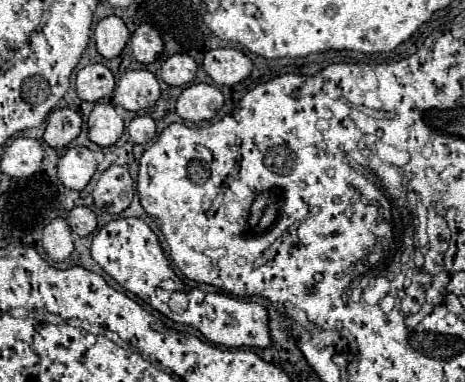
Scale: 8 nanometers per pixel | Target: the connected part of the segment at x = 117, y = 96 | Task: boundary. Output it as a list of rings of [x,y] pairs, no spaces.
[[[146,69],[126,71],[114,89],[114,101],[126,111],[142,111],[146,107],[152,107],[158,101],[158,97],[158,79]]]

